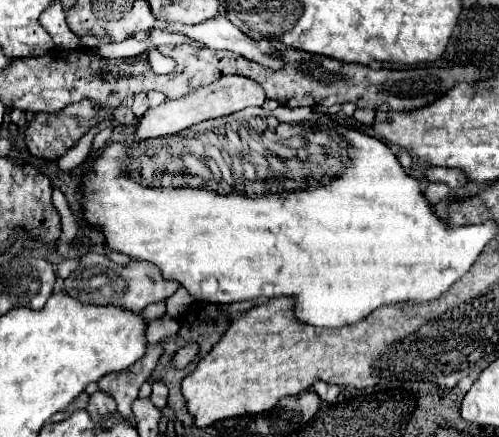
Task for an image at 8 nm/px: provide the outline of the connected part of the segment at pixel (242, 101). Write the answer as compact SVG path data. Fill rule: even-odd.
M225 75L207 87L199 87L199 89L187 93L181 99L167 99L159 107L149 107L145 111L145 115L139 117L139 123L135 129L135 143L155 139L155 137L175 135L175 133L181 133L201 121L231 115L231 113L237 113L245 107L263 105L263 101L265 101L265 91L261 89L261 85L257 85L257 81L241 77L241 75Z

